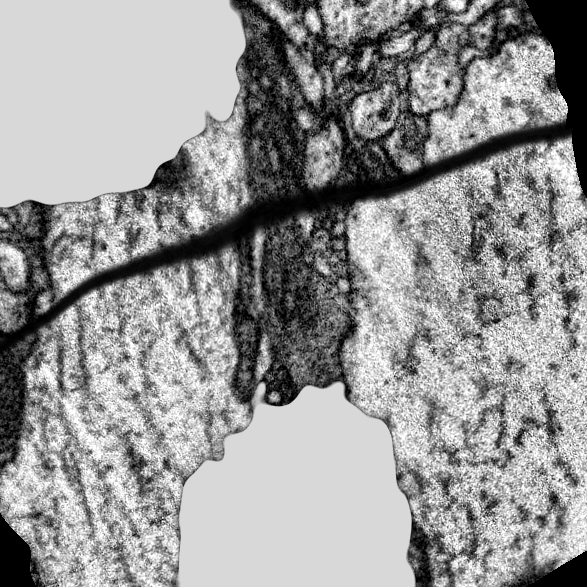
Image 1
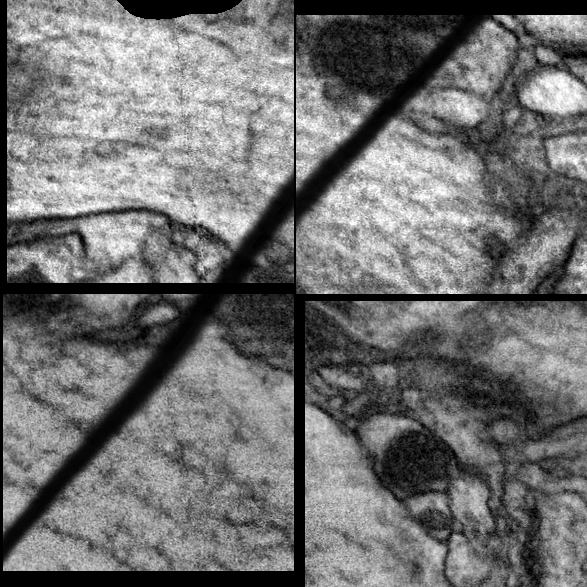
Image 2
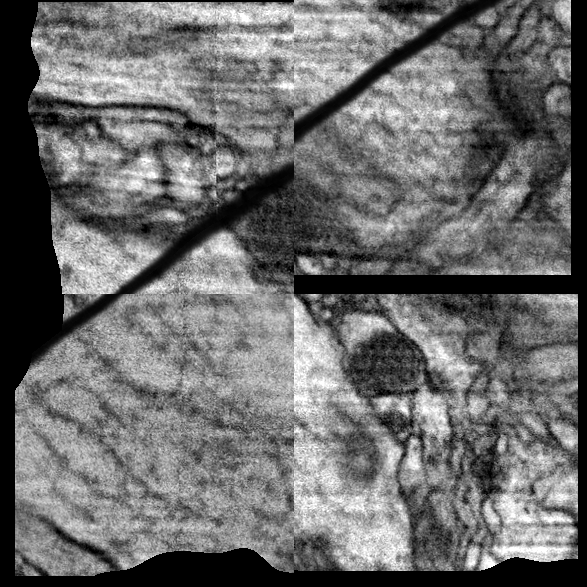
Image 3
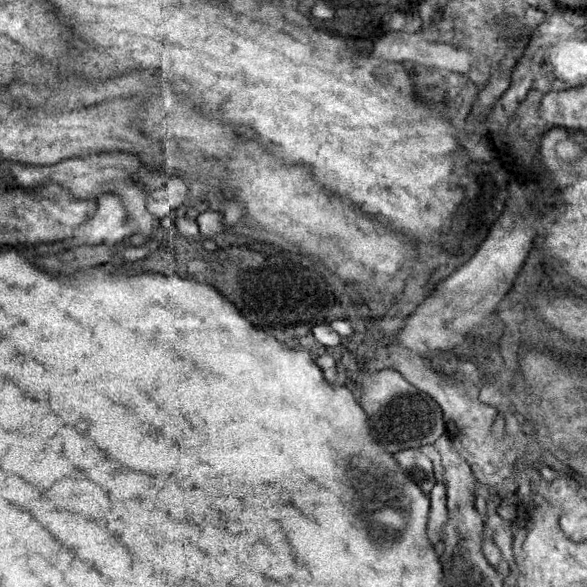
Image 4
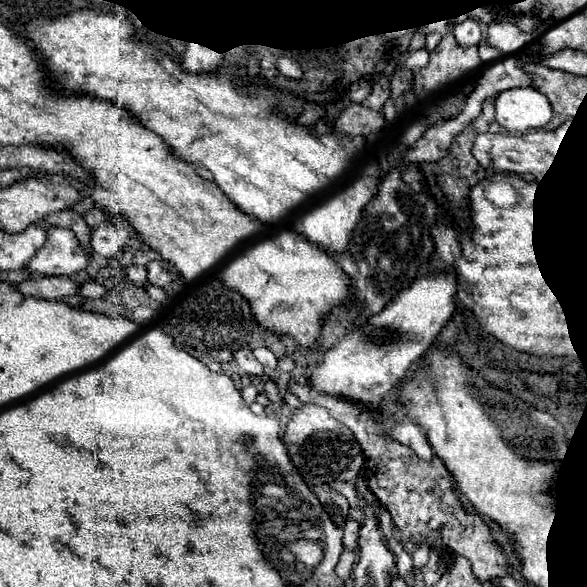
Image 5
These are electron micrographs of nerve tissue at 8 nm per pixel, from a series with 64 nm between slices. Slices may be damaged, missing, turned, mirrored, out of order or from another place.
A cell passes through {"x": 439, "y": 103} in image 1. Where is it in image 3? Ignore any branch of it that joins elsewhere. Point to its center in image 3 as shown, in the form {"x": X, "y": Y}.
{"x": 411, "y": 472}

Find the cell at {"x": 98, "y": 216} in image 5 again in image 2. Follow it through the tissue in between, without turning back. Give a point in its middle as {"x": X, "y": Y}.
{"x": 196, "y": 240}

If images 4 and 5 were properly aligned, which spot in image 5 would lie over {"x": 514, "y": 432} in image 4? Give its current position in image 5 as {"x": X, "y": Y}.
{"x": 431, "y": 475}

